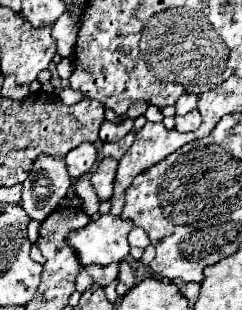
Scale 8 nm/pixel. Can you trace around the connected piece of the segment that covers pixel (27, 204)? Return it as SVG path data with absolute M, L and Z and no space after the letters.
M41 155L23 183L21 207L31 215L31 219L43 221L59 207L61 199L69 193L71 183L63 159Z

